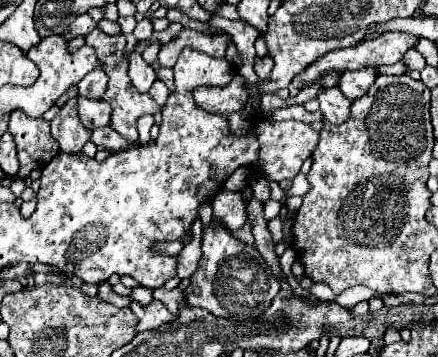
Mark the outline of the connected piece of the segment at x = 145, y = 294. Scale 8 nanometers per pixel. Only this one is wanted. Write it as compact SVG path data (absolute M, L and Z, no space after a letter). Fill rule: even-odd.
M138 286L132 290L130 297L141 305L147 305L153 300L153 290L144 286Z

